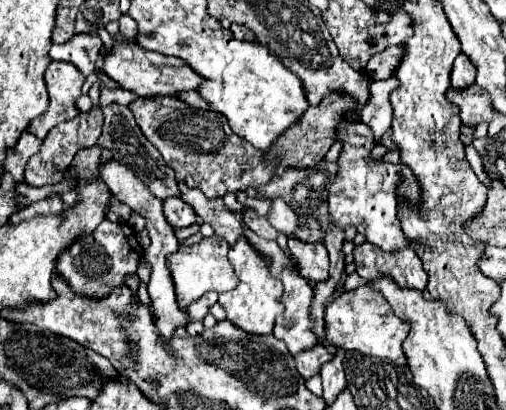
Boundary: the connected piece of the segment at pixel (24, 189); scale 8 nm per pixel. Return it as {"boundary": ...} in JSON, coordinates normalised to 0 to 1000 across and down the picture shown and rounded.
{"boundary":[[[42,444],[32,454],[32,471],[51,478],[59,493],[71,493],[93,483],[99,473],[105,473],[107,459],[105,451],[71,459],[51,444]]]}

